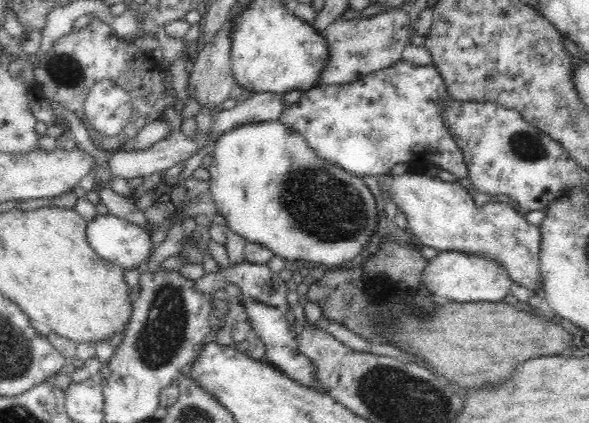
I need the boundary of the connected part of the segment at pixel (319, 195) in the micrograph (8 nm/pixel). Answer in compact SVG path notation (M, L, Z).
M280 121L248 122L222 132L214 142L209 191L226 225L247 242L268 246L285 260L308 260L338 266L354 258L375 230L374 196L362 178L319 158L308 142Z

